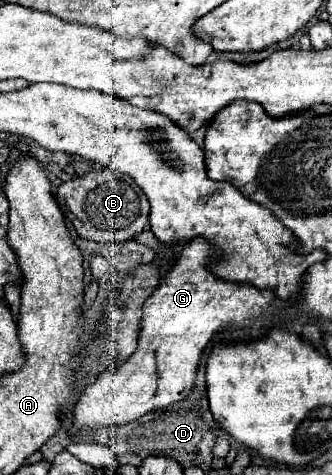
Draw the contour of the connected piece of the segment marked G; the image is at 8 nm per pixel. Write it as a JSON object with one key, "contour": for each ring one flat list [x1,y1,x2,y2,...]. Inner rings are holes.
{"contour":[[195,237,191,245,181,249,173,269,143,305,135,353,121,367,105,371,95,383,83,389,73,409,71,437,81,433,81,429,121,427,149,411,187,399,193,391,199,359,221,329,257,319,277,299,273,289,225,281,211,273,209,267,217,261,219,253,203,237]]}

